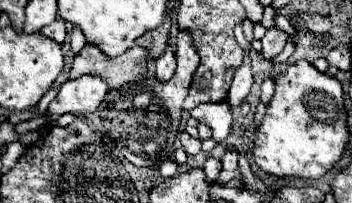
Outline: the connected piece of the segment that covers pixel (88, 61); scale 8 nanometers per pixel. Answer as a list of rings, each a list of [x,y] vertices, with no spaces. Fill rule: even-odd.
[[[85,45],[79,55],[75,55],[73,65],[71,65],[71,79],[77,79],[81,75],[97,75],[103,81],[107,81],[109,89],[121,89],[123,85],[137,83],[141,79],[159,79],[159,81],[169,81],[175,73],[175,53],[171,47],[167,47],[167,53],[163,53],[159,59],[149,59],[147,61],[147,51],[145,49],[129,49],[127,53],[119,57],[107,57],[103,55],[95,45]]]

